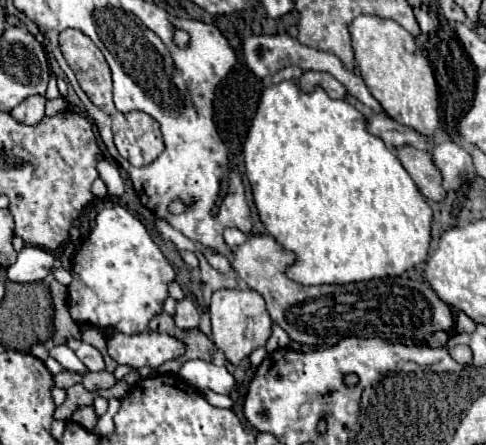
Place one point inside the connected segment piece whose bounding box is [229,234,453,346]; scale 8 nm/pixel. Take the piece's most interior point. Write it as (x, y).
(312, 315)

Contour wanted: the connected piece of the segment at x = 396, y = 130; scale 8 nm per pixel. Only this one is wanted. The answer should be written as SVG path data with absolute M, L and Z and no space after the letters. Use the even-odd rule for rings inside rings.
M377 112L373 114L371 118L365 120L367 124L367 132L371 132L373 136L381 138L385 142L385 146L389 148L391 144L397 148L397 146L403 146L403 144L411 144L419 150L429 150L429 146L433 146L433 138L425 138L425 136L419 136L415 130L411 128L405 128L401 124L397 124L393 118L389 118L385 112Z

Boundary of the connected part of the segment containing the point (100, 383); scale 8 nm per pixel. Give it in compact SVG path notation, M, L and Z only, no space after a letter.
M101 370L101 372L87 372L87 374L83 374L82 376L81 383L89 391L108 389L117 382L114 375L105 372L105 370Z

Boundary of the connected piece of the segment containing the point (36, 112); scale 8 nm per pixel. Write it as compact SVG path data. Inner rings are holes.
M33 96L33 98L25 98L25 102L21 102L19 106L15 106L11 110L13 118L19 120L19 122L25 122L25 124L39 124L41 118L45 116L45 104L47 104L47 98L45 96Z

